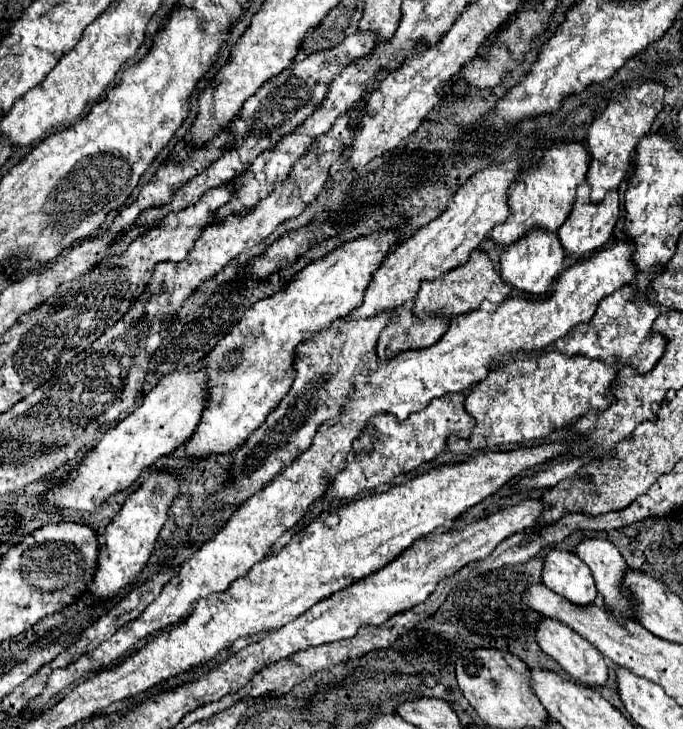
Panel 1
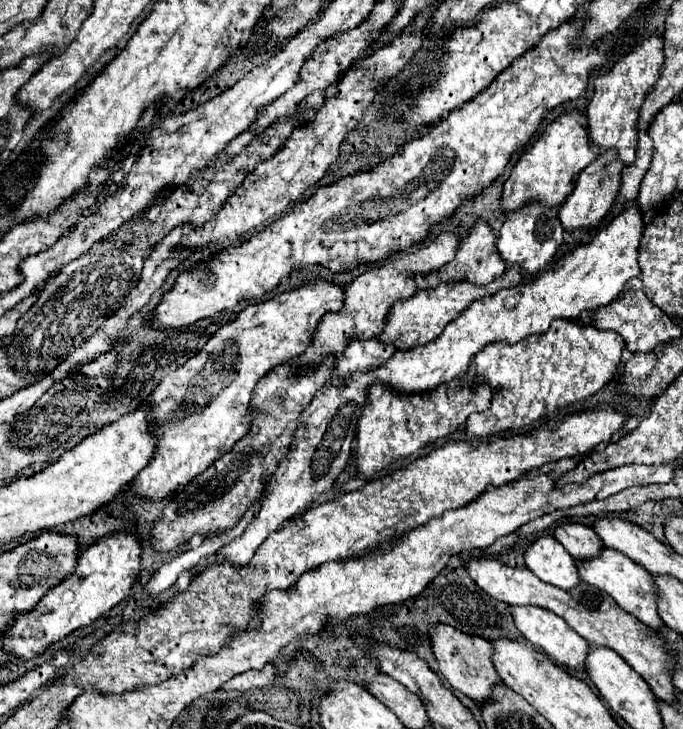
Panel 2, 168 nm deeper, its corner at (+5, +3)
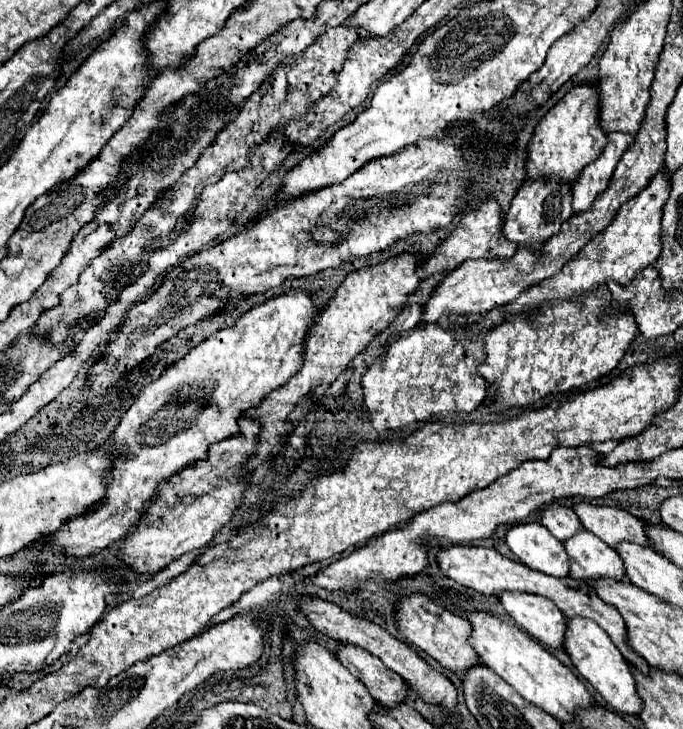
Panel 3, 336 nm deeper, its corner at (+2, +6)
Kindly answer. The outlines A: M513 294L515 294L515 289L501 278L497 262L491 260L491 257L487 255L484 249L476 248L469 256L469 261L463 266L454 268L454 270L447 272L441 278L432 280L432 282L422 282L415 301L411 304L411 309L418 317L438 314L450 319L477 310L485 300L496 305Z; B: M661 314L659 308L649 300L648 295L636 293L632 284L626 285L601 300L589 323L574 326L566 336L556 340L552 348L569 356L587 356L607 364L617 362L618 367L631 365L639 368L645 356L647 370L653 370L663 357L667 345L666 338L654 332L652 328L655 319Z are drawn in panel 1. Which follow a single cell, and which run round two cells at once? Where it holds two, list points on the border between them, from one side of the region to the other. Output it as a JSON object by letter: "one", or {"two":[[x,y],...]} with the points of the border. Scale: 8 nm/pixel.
{"A":"one","B":"one"}

